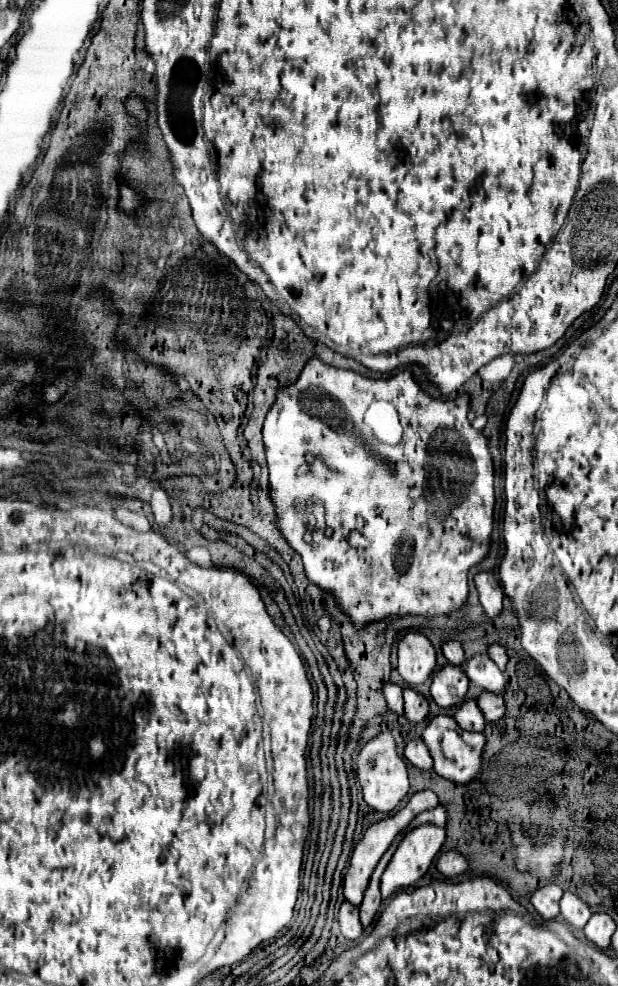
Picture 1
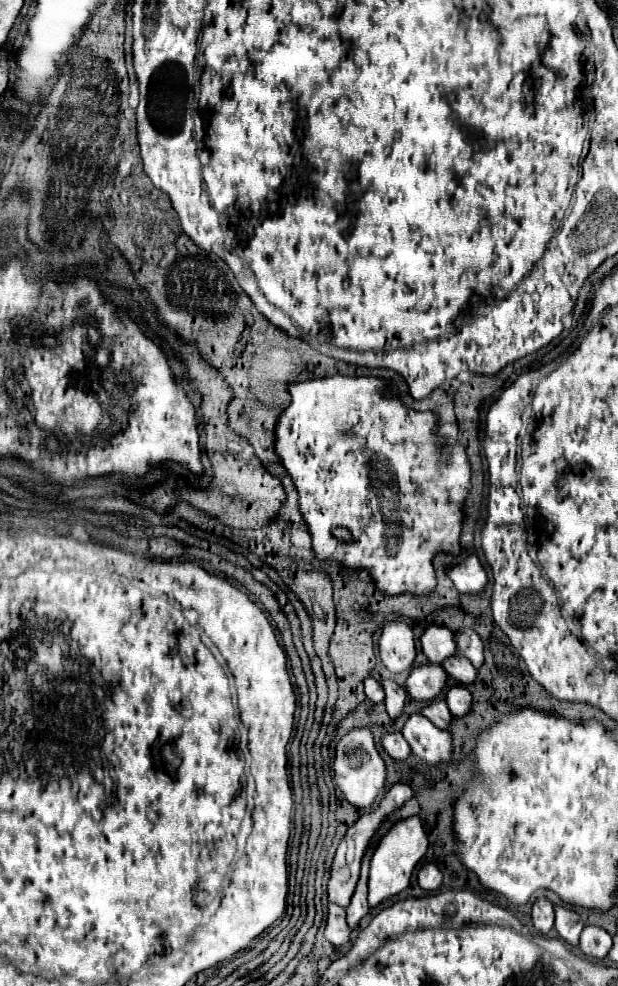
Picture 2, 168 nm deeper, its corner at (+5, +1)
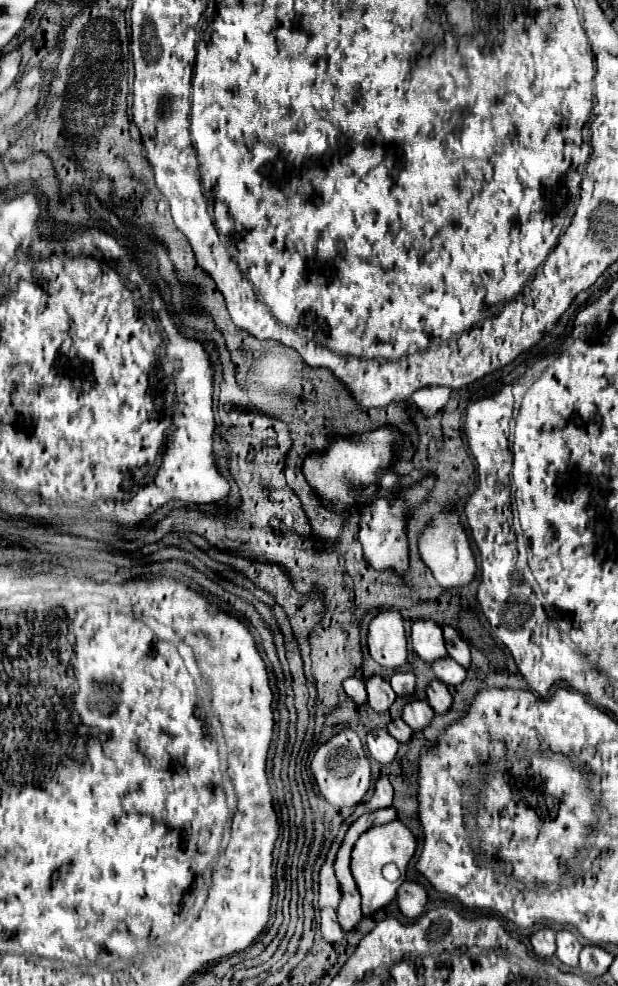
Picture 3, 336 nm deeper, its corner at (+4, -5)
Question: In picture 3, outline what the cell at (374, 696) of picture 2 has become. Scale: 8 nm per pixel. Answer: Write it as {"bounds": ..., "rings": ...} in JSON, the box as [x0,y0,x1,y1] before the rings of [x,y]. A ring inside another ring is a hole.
{"bounds":[344,676,366,704],"rings":[[[352,676],[348,680],[344,680],[344,692],[348,698],[352,698],[358,704],[366,702],[366,690],[364,690],[364,680]]]}

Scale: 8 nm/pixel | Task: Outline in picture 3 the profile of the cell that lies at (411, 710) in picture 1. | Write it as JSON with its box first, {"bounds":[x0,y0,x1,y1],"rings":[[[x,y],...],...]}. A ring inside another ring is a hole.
{"bounds":[364,674,396,712],"rings":[[[374,674],[374,676],[366,678],[364,684],[366,684],[366,692],[368,692],[366,704],[370,704],[370,708],[374,708],[376,712],[386,712],[396,698],[390,682],[386,678]]]}

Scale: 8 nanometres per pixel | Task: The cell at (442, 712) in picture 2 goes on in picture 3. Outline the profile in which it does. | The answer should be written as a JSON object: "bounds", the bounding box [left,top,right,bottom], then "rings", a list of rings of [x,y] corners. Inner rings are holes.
{"bounds":[400,700,434,730],"rings":[[[412,700],[412,702],[408,702],[408,704],[404,706],[400,718],[402,718],[412,730],[422,730],[424,726],[430,724],[432,716],[434,716],[434,712],[432,712],[432,708],[428,706],[426,700]]]}

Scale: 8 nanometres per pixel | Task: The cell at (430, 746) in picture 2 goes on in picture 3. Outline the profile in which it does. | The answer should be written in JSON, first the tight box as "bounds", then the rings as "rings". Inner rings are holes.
{"bounds":[386,718,412,744],"rings":[[[402,718],[390,720],[390,722],[386,724],[386,730],[388,730],[398,742],[402,742],[402,744],[406,744],[406,742],[412,738],[412,730],[410,730],[408,724],[402,722]]]}

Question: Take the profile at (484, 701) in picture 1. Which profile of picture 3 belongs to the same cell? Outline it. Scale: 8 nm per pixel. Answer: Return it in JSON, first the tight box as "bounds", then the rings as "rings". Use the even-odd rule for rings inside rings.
{"bounds":[426,680,452,714],"rings":[[[440,680],[430,682],[430,686],[426,688],[426,698],[428,698],[428,704],[432,706],[432,710],[436,714],[446,714],[448,708],[452,706],[452,696]]]}

